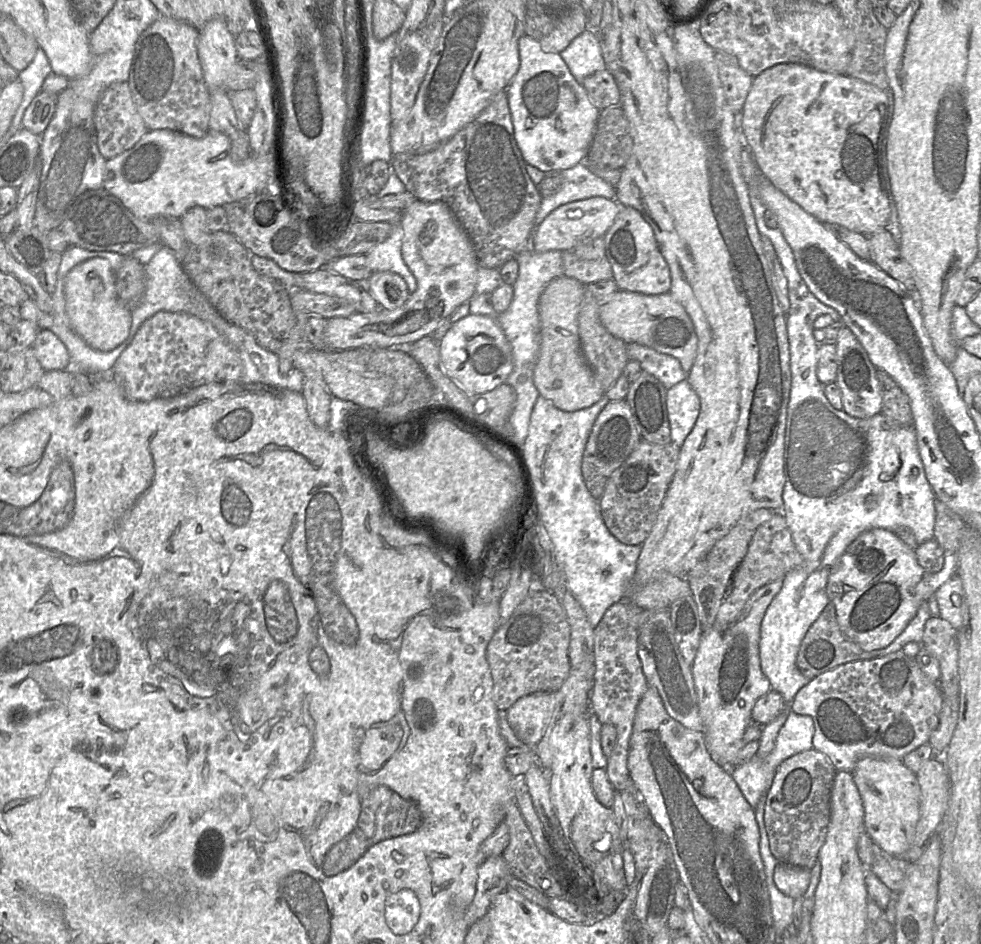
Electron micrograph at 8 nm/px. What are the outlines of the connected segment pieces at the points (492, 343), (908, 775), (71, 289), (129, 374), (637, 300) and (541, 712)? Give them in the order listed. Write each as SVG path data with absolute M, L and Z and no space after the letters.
M469 313L455 322L439 342L446 375L470 394L481 394L506 382L513 369L511 346L496 317Z
M864 757L852 775L863 801L866 833L888 854L902 856L912 845L920 818L921 791L915 773L902 760Z
M91 258L76 265L66 276L66 311L72 329L99 351L111 351L127 339L131 327L131 310L119 298L115 270L104 258Z
M159 311L142 323L132 342L118 357L111 376L129 400L147 402L173 397L203 384L240 381L242 372L239 355L211 323L185 312Z
M617 290L606 299L598 299L599 319L613 336L626 344L637 343L675 357L689 372L697 353L698 338L691 318L671 294L647 295Z
M556 691L532 693L518 699L506 710L515 735L526 745L536 746L554 710Z

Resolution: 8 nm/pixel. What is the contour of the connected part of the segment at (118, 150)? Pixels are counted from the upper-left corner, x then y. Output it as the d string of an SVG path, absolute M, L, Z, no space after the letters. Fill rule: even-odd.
M127 81L116 82L106 88L95 107L94 123L98 149L106 160L131 149L149 131L138 113Z

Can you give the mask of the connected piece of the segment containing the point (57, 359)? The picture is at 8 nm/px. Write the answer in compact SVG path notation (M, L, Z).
M41 329L30 347L45 371L66 370L72 365L66 346L49 329Z

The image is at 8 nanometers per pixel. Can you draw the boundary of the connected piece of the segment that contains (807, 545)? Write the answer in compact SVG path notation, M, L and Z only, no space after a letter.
M752 184L749 187L749 197L750 197L750 204L751 208L754 214L755 223L758 229L758 232L760 235L763 235L767 237L770 242L772 243L772 246L775 250L775 253L778 257L778 260L780 262L780 265L782 267L783 273L787 279L788 282L788 295L789 295L789 301L790 301L790 308L786 314L786 326L787 326L787 334L788 334L788 340L789 340L789 351L790 351L790 370L791 370L791 390L790 390L790 398L787 408L787 414L786 414L786 422L785 422L785 433L784 433L784 452L783 452L783 460L784 460L784 476L785 476L785 484L783 489L783 508L782 508L782 514L784 515L787 525L789 527L789 530L792 535L793 542L799 552L799 554L802 557L802 565L794 570L791 570L783 580L783 585L779 591L779 593L775 596L775 598L770 603L764 618L762 620L761 624L761 638L760 638L760 660L761 660L761 668L766 677L769 679L771 683L771 690L774 690L781 694L783 699L787 704L790 704L797 693L806 686L811 680L805 677L798 669L796 665L796 659L797 654L801 645L801 642L803 638L805 637L806 633L808 632L809 628L812 626L812 624L818 619L824 608L830 603L830 600L827 595L826 586L828 582L829 575L832 571L832 569L836 566L838 563L840 557L845 552L847 547L863 532L868 531L870 529L874 528L882 528L887 529L892 532L895 532L898 528L904 527L908 528L917 543L917 545L922 544L928 540L931 540L934 538L934 525L935 525L935 501L936 496L932 490L931 485L929 484L926 475L924 466L919 454L916 435L914 432L914 429L912 426L900 426L885 417L882 414L874 415L870 418L866 419L860 419L855 418L850 415L848 415L843 409L837 410L833 408L833 406L829 403L828 399L826 398L824 392L823 392L823 385L819 382L817 375L816 375L816 369L817 369L817 350L819 344L815 341L813 337L813 323L815 319L823 314L830 315L834 322L841 321L841 316L838 314L838 312L833 309L830 306L827 306L826 304L819 301L814 294L809 290L808 286L800 276L795 260L793 252L786 242L781 230L779 228L768 228L765 225L764 222L764 213L767 210L766 206L762 203L760 200L758 194L757 194L757 188L755 184Z

